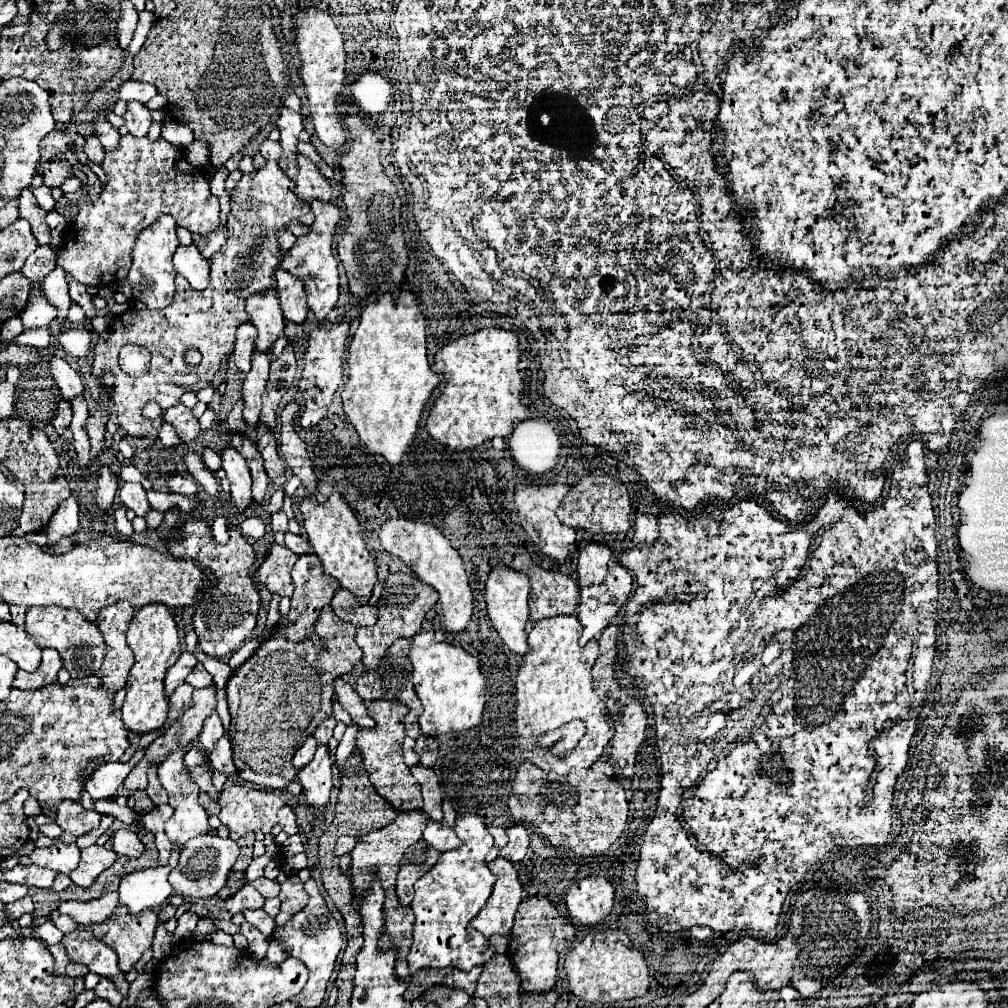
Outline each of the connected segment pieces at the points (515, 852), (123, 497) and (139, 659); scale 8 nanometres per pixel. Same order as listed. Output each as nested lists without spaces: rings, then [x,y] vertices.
[[[515,825],[515,827],[507,829],[507,835],[509,835],[509,843],[499,851],[499,855],[503,859],[509,859],[513,865],[517,865],[525,857],[525,853],[527,853],[529,833],[527,833],[525,827]]]
[[[119,479],[119,501],[129,509],[133,509],[140,517],[145,517],[151,510],[146,491],[139,483],[127,483]]]
[[[149,603],[149,605],[141,607],[129,625],[127,643],[135,655],[135,665],[129,671],[127,685],[125,685],[127,695],[125,695],[125,703],[121,707],[123,723],[129,731],[149,733],[149,731],[163,727],[167,721],[169,701],[163,691],[163,677],[165,677],[165,671],[181,655],[173,613],[163,603]]]

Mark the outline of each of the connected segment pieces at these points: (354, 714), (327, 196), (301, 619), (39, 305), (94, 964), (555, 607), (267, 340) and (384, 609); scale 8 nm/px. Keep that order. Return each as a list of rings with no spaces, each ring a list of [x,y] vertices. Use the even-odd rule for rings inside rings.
[[[343,679],[335,681],[335,695],[337,701],[343,705],[343,709],[351,715],[353,723],[359,725],[361,729],[373,729],[375,721],[367,715],[367,707],[363,703],[363,699],[357,695],[357,691]]]
[[[297,155],[297,167],[299,167],[299,175],[297,175],[297,185],[295,185],[295,193],[301,201],[311,203],[315,199],[329,203],[333,197],[333,187],[331,183],[317,171],[317,167],[303,155]]]
[[[305,553],[305,555],[299,555],[293,571],[293,585],[295,585],[295,591],[291,595],[291,611],[287,617],[283,617],[279,621],[279,625],[287,625],[287,623],[293,623],[291,629],[287,629],[287,639],[293,639],[293,641],[301,641],[301,639],[315,639],[315,633],[313,633],[313,621],[317,619],[319,615],[319,609],[327,607],[335,595],[335,591],[339,589],[339,581],[325,575],[323,569],[321,569],[321,563],[319,563],[319,557],[315,557],[313,553]]]
[[[31,289],[29,301],[21,313],[23,329],[35,329],[35,327],[47,327],[55,319],[55,307],[51,307],[45,299],[45,295],[37,289]]]
[[[77,929],[77,931],[65,933],[61,945],[67,949],[71,961],[83,963],[89,967],[89,971],[111,979],[117,991],[123,997],[127,997],[129,983],[125,979],[125,973],[117,967],[115,951],[111,951],[111,947],[99,941],[89,929]]]
[[[529,553],[517,555],[513,559],[513,569],[525,573],[531,581],[531,621],[555,617],[561,613],[575,613],[579,605],[579,587],[569,575],[543,569],[531,559]]]
[[[267,291],[267,295],[253,295],[247,301],[247,313],[251,315],[251,323],[257,329],[255,349],[263,353],[273,351],[273,343],[285,327],[285,317],[281,313],[277,293]]]
[[[393,573],[385,579],[385,583],[381,585],[381,597],[377,603],[377,623],[373,627],[357,627],[357,635],[355,641],[359,643],[361,651],[363,651],[363,665],[365,671],[375,669],[379,665],[379,661],[383,659],[383,655],[387,653],[389,645],[399,639],[399,637],[413,637],[419,629],[421,629],[421,621],[425,619],[425,613],[437,603],[439,595],[433,587],[425,585],[423,581],[419,581],[413,575],[405,575],[405,573]]]

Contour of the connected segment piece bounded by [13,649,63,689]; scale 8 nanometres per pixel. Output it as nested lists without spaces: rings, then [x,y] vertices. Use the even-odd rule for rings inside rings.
[[[43,649],[43,659],[37,671],[17,671],[13,687],[17,689],[41,689],[57,681],[57,673],[63,667],[63,661],[55,649]]]

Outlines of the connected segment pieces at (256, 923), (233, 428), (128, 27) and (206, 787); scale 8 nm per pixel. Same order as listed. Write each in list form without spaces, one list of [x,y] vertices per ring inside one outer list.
[[[247,909],[247,911],[243,911],[243,915],[245,915],[245,921],[251,923],[253,927],[257,927],[265,937],[273,935],[275,921],[263,909]]]
[[[237,401],[227,417],[227,429],[235,435],[235,433],[243,433],[247,429],[247,423],[243,419],[243,401]]]
[[[125,1],[121,7],[121,19],[119,19],[119,43],[123,49],[129,47],[135,25],[137,25],[137,9],[129,1]]]
[[[205,763],[205,765],[197,765],[189,768],[189,773],[191,773],[191,779],[199,785],[201,791],[209,793],[212,799],[218,798],[218,792],[213,783],[211,783],[211,773],[207,771],[207,763]]]

